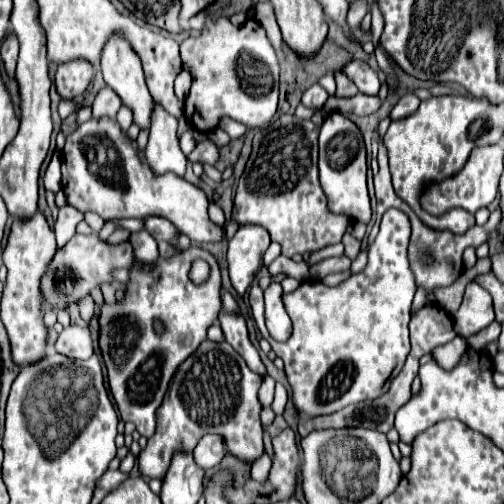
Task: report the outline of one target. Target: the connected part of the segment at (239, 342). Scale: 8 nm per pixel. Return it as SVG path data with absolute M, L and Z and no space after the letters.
M220 312L220 324L222 324L222 332L226 342L236 348L236 352L240 352L240 356L246 360L248 368L256 374L260 374L262 378L266 376L266 368L258 356L258 350L252 346L250 338L248 338L248 330L246 330L246 322L242 316L236 314L228 314L228 312Z

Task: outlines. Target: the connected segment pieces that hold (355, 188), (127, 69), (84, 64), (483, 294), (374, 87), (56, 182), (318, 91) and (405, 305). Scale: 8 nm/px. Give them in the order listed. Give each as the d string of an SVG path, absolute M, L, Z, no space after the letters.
M338 112L328 114L320 128L320 184L328 198L328 208L332 214L344 214L350 220L358 220L364 224L370 222L372 214L368 198L366 156L364 140L356 124Z
M112 36L112 40L108 40L108 44L104 46L104 52L102 52L102 66L100 68L102 68L106 84L122 98L122 104L132 108L134 122L140 128L148 128L154 100L152 100L152 96L146 88L146 82L144 82L140 56L136 56L136 52L132 52L132 46L128 44L128 40L124 40L124 36Z
M70 60L68 64L60 64L56 72L56 90L62 98L76 98L82 96L92 80L94 68L88 60Z
M468 284L464 302L458 308L458 312L452 316L452 326L458 336L468 338L482 328L486 328L490 322L494 322L494 310L492 310L492 298L490 294L478 286L478 284Z
M360 60L348 62L344 66L344 72L354 80L354 84L358 86L358 90L362 94L372 94L372 96L378 94L378 90L380 90L378 74L366 62L360 62Z
M54 152L52 162L50 162L50 166L48 166L46 174L44 174L44 186L46 186L46 190L52 190L52 192L58 192L62 188L62 184L60 184L60 156L58 156L58 152Z
M314 84L314 86L310 86L310 88L304 92L302 104L312 106L312 108L320 108L320 106L326 102L326 98L328 98L326 90L324 90L320 84Z
M392 208L382 216L380 232L370 246L368 264L362 272L352 274L348 280L344 280L342 284L334 288L328 288L318 280L308 280L308 282L302 282L300 288L294 290L292 294L284 294L282 302L294 324L294 332L290 340L286 342L276 342L270 338L264 326L262 290L258 284L252 284L250 288L252 316L256 320L256 326L262 338L266 338L272 350L276 352L276 356L284 360L286 376L292 386L292 400L300 414L306 414L306 416L332 414L332 412L342 410L348 404L374 400L389 390L394 376L404 366L404 360L411 348L408 327L410 304L417 290L414 276L408 266L408 258L406 258L408 240L410 240L410 220L404 212Z

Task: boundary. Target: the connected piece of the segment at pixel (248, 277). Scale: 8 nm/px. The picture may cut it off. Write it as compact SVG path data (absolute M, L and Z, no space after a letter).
M240 226L236 236L228 242L228 268L236 292L242 296L258 270L262 268L262 254L270 246L270 236L262 226Z

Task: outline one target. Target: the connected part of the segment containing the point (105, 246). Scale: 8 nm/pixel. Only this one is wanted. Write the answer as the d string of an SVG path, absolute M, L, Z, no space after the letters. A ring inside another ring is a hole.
M92 232L88 236L82 236L82 234L76 234L64 248L56 250L54 258L52 258L52 264L44 276L44 282L42 282L42 292L44 292L44 304L48 304L50 308L76 308L78 302L86 296L90 296L90 292L94 288L102 288L102 284L112 284L114 282L114 276L112 272L118 270L118 268L132 268L134 264L134 248L132 244L126 240L126 242L120 242L120 244L110 244L106 240L102 240L98 236L98 232ZM66 272L72 272L74 278L76 278L76 284L72 290L66 290L64 286L56 286L54 278L56 276L66 276Z

